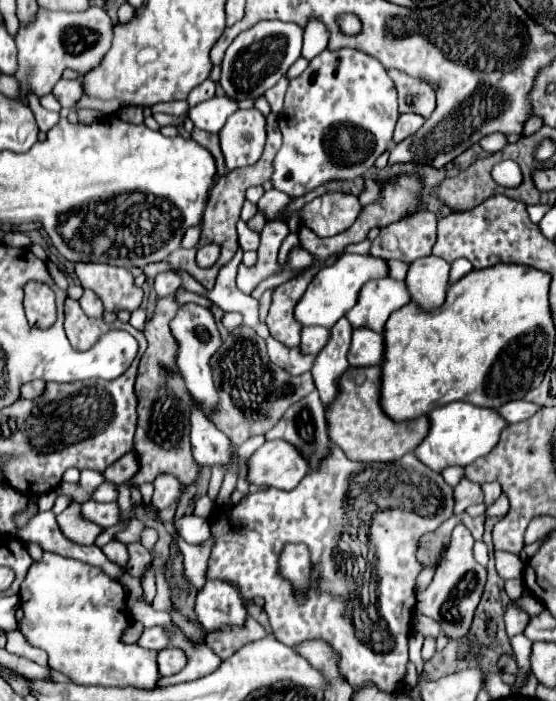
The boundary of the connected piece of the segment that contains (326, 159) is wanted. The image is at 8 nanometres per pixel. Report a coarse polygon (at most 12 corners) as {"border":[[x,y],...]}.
{"border":[[323,50],[289,82],[273,188],[355,180],[389,150],[379,60]]}

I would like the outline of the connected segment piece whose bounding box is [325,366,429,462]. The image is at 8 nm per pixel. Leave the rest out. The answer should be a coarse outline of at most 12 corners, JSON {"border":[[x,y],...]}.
{"border":[[347,368],[327,404],[329,440],[353,462],[395,462],[427,416],[393,422],[381,368]]}

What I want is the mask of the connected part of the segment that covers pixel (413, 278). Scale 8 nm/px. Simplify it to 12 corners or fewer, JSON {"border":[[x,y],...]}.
{"border":[[433,254],[405,278],[411,302],[425,312],[445,302],[451,266]]}

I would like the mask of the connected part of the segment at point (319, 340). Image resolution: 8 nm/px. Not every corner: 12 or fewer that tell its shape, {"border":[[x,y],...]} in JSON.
{"border":[[301,328],[301,354],[317,354],[327,328]]}

